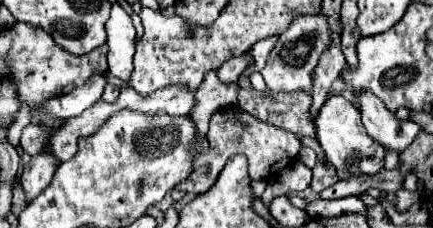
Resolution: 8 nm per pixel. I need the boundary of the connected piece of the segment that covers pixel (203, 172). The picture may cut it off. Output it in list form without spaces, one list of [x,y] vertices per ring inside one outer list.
[[[225,108],[225,110],[217,112],[209,122],[207,140],[209,140],[209,152],[197,156],[195,168],[193,168],[189,180],[179,184],[177,190],[191,192],[197,196],[209,192],[209,188],[217,182],[217,176],[221,174],[227,160],[237,154],[243,154],[249,160],[249,176],[253,180],[269,180],[275,174],[279,174],[285,166],[295,162],[295,158],[301,150],[301,140],[297,140],[297,136],[293,136],[291,132],[285,132],[281,128],[261,124],[257,118],[249,116],[241,108]]]

